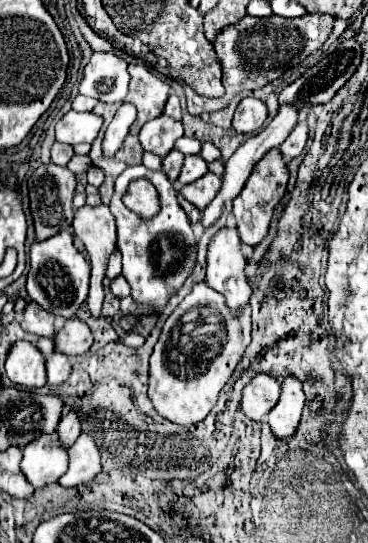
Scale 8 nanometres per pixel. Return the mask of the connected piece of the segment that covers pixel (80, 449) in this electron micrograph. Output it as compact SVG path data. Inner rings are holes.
M82 433L78 441L68 449L68 457L68 471L58 481L62 487L86 485L92 477L96 477L102 471L100 453L94 445L94 439L86 433Z

